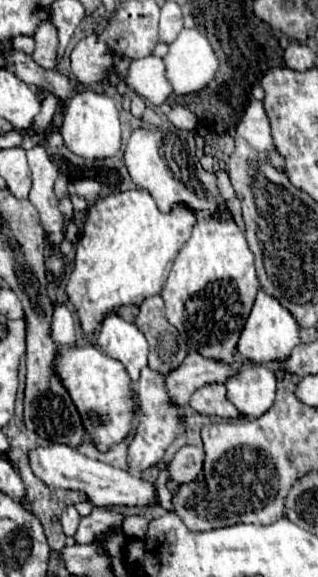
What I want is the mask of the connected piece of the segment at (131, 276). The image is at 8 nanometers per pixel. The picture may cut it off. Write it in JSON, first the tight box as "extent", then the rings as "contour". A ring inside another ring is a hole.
{"extent":[65,189,197,335],"contour":[[[145,189],[100,196],[85,213],[83,235],[77,243],[73,271],[65,287],[65,293],[77,311],[83,333],[91,335],[111,311],[117,311],[123,305],[141,305],[145,299],[161,295],[167,275],[173,267],[173,261],[181,251],[183,243],[189,239],[195,221],[197,221],[197,213],[189,213],[189,209],[185,209],[183,205],[177,205],[173,213],[167,215],[161,213],[153,197]]]}

